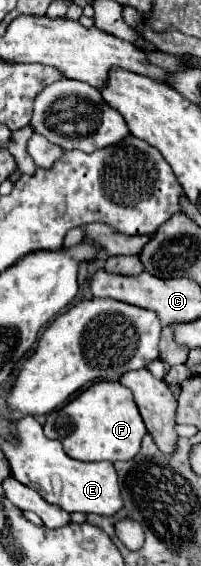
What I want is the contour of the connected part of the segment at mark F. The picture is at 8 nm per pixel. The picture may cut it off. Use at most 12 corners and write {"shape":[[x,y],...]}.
{"shape":[[106,380],[46,416],[74,460],[138,454],[146,426],[130,388]]}

